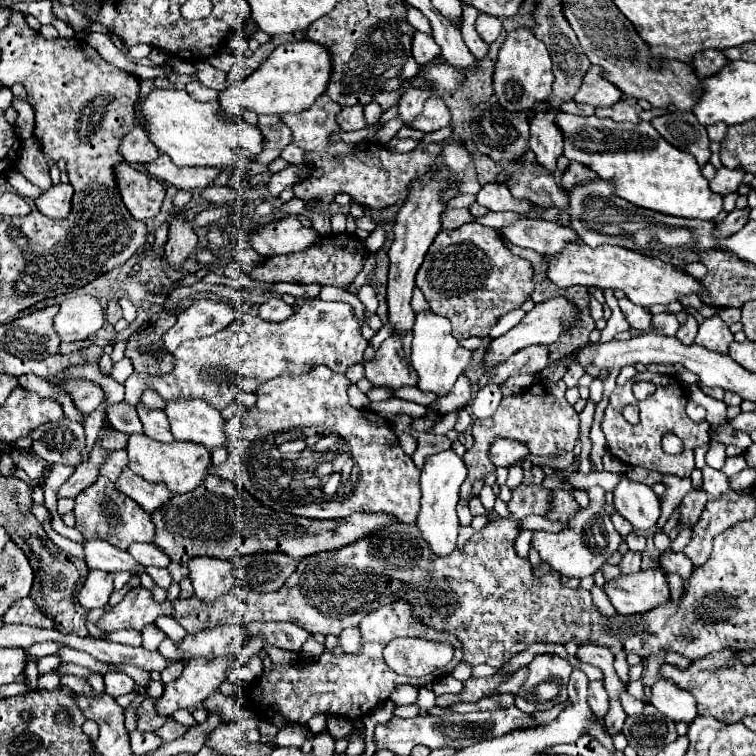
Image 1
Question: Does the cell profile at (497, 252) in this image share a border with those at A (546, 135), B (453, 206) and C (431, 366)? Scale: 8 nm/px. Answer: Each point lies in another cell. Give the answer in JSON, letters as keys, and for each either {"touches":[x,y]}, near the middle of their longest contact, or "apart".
{"A":"apart","B":{"touches":[458,227]},"C":{"touches":[448,320]}}

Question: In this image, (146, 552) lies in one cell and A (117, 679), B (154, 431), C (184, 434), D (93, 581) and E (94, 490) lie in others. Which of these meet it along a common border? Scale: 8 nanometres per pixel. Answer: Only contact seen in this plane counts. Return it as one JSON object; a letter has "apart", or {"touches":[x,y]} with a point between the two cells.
{"A":"apart","B":"apart","C":"apart","D":"apart","E":{"touches":[138,541]}}

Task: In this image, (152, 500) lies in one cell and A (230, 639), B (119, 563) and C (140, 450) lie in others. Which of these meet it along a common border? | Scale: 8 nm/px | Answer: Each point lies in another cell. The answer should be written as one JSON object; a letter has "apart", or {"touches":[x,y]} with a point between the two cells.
{"A":"apart","B":"apart","C":{"touches":[151,480]}}

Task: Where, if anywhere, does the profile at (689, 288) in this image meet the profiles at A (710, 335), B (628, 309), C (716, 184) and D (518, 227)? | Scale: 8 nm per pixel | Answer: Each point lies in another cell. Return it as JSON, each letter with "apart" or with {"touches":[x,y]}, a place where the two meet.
{"A":"apart","B":{"touches":[637,304]},"C":"apart","D":{"touches":[564,249]}}

